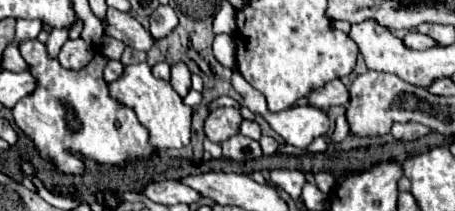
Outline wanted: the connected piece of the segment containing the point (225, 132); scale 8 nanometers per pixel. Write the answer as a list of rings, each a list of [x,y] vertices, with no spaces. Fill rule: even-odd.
[[[215,108],[205,120],[205,134],[221,144],[239,132],[241,122],[243,118],[237,108]]]

